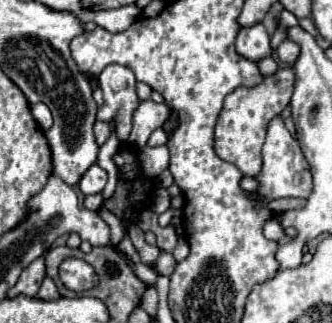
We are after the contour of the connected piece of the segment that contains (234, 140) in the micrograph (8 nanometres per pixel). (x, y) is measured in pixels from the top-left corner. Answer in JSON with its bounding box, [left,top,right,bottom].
[215,68,295,176]

